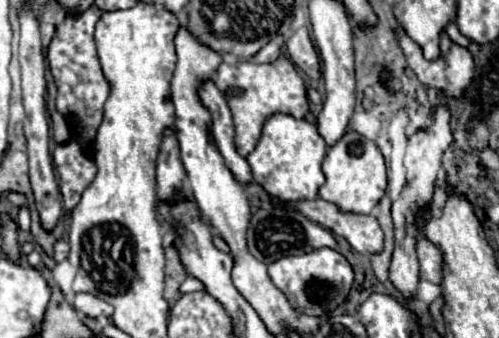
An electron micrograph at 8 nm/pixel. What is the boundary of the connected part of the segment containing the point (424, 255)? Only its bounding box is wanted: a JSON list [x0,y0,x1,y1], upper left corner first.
[416,237,442,283]

